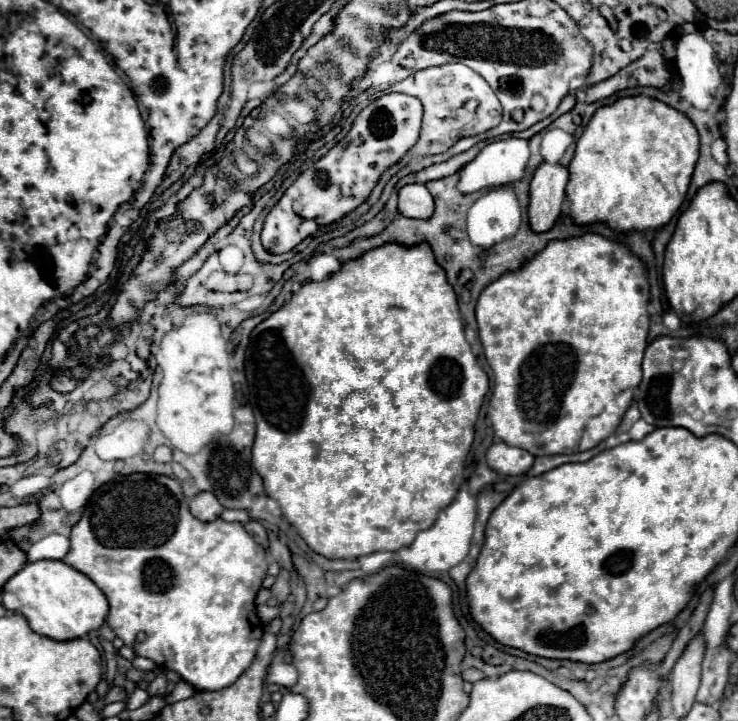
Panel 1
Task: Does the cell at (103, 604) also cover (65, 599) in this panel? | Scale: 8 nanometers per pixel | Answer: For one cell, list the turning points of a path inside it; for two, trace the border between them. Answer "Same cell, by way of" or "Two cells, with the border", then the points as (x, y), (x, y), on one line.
Same cell, by way of (84, 604)

